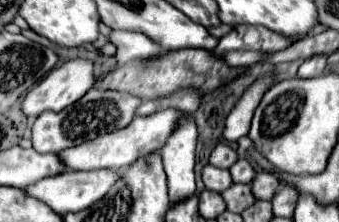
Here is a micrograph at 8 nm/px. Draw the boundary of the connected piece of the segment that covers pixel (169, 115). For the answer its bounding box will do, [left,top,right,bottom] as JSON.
[59,109,183,171]

